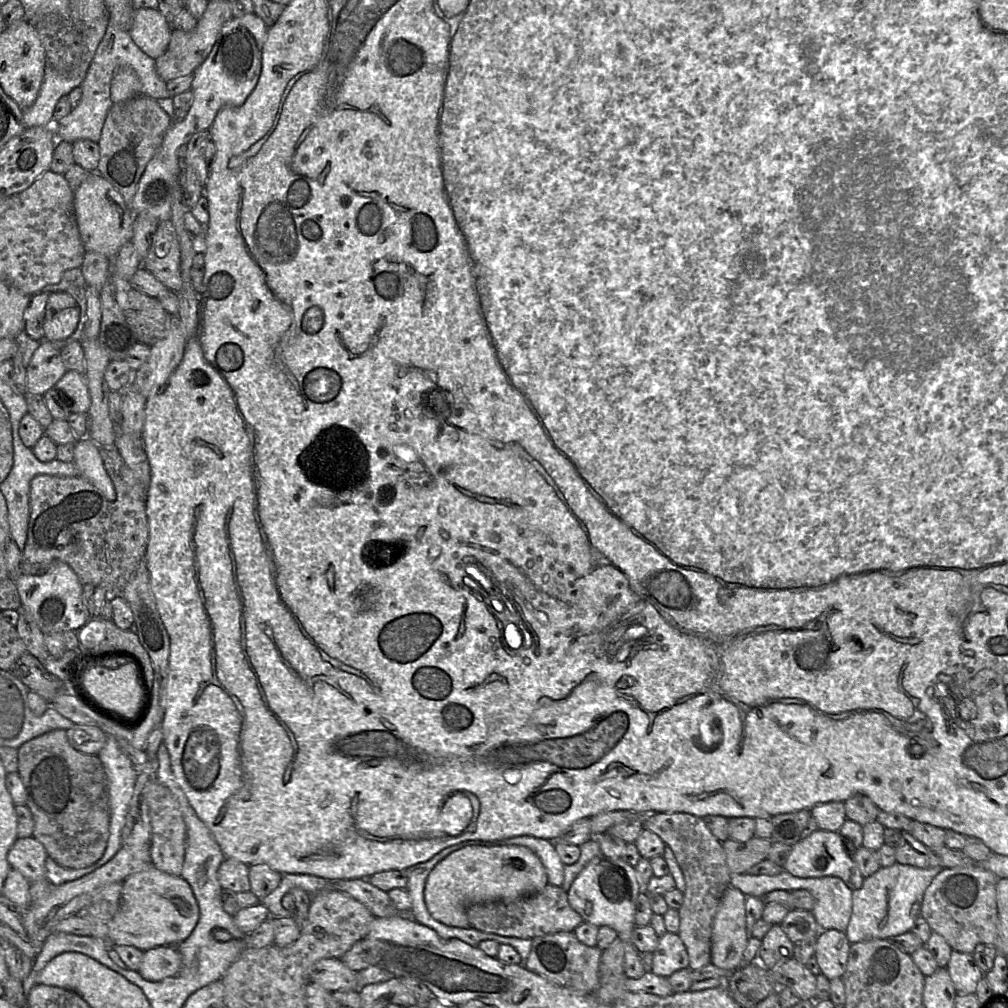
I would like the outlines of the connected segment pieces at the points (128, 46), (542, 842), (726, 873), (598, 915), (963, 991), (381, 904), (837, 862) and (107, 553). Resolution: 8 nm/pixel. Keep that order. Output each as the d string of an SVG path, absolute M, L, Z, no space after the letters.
M109 21L106 32L90 63L86 77L80 85L82 89L80 103L66 117L57 123L53 123L53 131L57 140L73 143L80 139L88 139L99 142L106 116L113 105L111 101L111 80L114 69L118 65L130 67L136 72L142 83L144 95L153 99L172 97L167 90L167 83L156 72L155 60L137 47L129 34L129 30Z
M516 836L502 840L492 840L494 845L520 845L529 848L542 862L548 878L548 883L561 886L564 880L564 864L555 851L554 844L548 840L533 836Z
M689 813L647 814L642 820L646 830L657 834L670 847L683 873L686 888L679 913L678 936L684 943L689 969L711 963L711 937L715 914L731 882L731 872L722 843L711 833L701 817Z
M604 857L592 859L574 879L567 891L570 906L586 923L596 927L608 926L616 931L617 938L624 945L623 973L626 978L639 979L646 971L639 959L639 952L633 945L632 932L636 927L634 917L636 899L640 886L634 867L621 858L607 859Z
M952 950L946 965L957 995L967 995L976 992L979 981L984 973L976 964L972 954Z
M353 878L330 882L336 890L350 895L363 904L374 917L387 918L398 915L408 915L409 912L400 912L392 904L387 892L374 886L367 879Z
M821 829L800 839L792 846L791 853L784 863L783 869L800 878L836 876L842 879L852 891L859 889L865 879L853 861L851 853L845 848L840 834Z
M115 444L99 447L104 468L115 489L116 499L108 500L105 495L80 475L57 476L36 475L30 482L28 536L21 552L19 574L40 575L47 572L55 563L66 563L82 584L92 584L105 589L109 595L121 595L132 574L142 561L145 561L149 539L149 526L146 515L146 492L126 465Z

